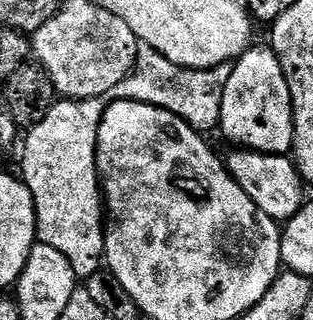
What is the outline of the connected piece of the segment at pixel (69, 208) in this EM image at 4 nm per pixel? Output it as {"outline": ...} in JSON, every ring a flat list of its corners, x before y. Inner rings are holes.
{"outline":[[145,56,138,58,134,70,119,87,111,87,110,91,89,100,54,102,45,117,26,134,21,179,31,191,36,209,36,242,59,251,71,264,74,278,81,281,100,272,105,254,105,213,96,161,99,123,107,106,115,101,160,105,198,131,216,130,221,120,220,92,229,77,228,68,181,71,173,80,174,70,165,58]]}

